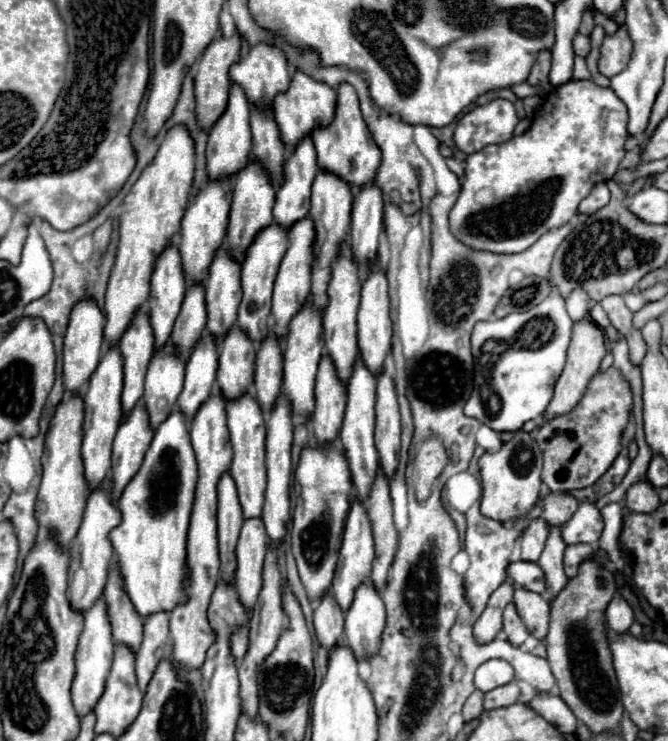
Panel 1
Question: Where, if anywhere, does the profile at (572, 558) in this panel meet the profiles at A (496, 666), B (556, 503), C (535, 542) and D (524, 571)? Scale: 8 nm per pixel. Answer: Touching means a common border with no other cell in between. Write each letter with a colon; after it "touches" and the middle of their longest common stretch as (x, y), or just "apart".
A: apart
B: apart
C: apart
D: apart

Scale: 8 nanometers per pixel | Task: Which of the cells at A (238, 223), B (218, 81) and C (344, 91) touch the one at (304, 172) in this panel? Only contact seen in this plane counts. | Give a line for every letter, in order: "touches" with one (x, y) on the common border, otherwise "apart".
A: touches (272, 206)
B: apart
C: touches (315, 152)

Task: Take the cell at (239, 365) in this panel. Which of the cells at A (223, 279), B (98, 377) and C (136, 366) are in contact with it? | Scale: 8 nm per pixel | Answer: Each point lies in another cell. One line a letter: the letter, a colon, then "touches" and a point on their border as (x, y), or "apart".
A: touches (226, 333)
B: apart
C: apart

